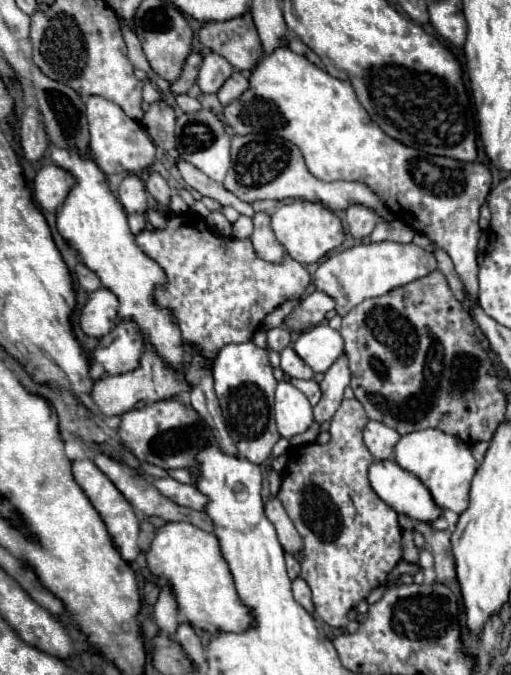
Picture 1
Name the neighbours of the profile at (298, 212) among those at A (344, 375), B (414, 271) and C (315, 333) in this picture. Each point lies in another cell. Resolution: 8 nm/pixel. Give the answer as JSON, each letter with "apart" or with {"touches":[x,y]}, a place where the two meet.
{"A":"apart","B":{"touches":[328,255]},"C":"apart"}

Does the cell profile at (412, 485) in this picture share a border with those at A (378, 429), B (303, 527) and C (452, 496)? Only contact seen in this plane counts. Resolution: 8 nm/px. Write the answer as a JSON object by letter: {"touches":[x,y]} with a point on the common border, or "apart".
{"A":{"touches":[384,460]},"B":{"touches":[376,492]},"C":{"touches":[421,481]}}

